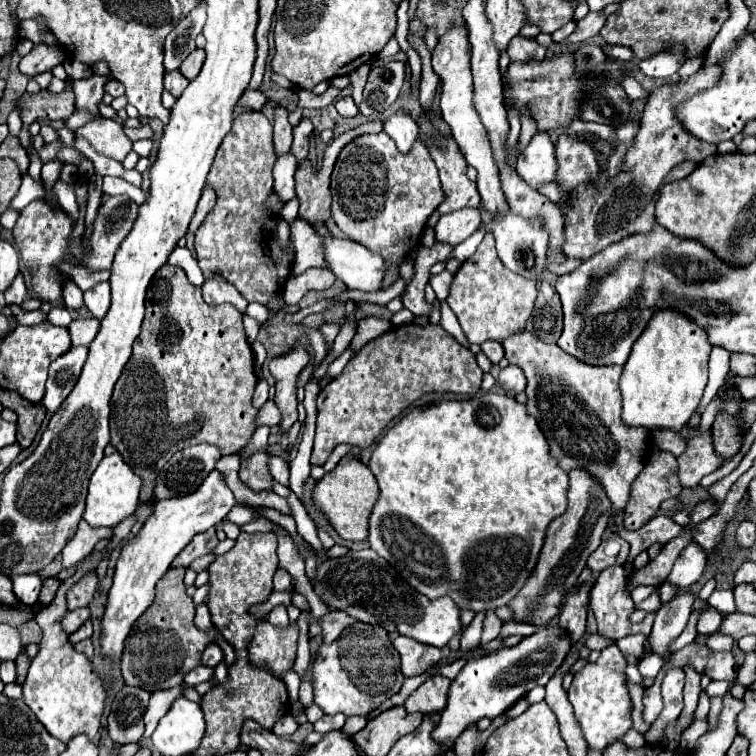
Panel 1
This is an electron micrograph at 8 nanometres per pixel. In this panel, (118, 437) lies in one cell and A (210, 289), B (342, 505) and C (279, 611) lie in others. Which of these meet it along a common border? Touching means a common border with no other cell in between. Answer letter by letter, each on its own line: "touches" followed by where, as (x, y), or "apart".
A: touches (219, 304)
B: apart
C: apart

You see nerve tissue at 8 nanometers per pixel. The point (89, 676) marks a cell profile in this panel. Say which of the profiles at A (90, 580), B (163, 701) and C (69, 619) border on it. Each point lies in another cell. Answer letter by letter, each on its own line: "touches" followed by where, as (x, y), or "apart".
A: touches (71, 585)
B: apart
C: touches (60, 624)

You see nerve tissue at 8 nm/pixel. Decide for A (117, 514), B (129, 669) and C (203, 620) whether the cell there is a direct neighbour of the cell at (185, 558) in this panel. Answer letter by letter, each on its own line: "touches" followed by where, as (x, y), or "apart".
A: apart
B: touches (179, 565)
C: apart

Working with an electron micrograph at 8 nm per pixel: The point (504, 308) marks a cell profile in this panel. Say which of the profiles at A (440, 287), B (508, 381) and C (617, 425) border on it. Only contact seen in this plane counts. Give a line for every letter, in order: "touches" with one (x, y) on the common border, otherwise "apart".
A: touches (449, 286)
B: apart
C: touches (514, 333)

